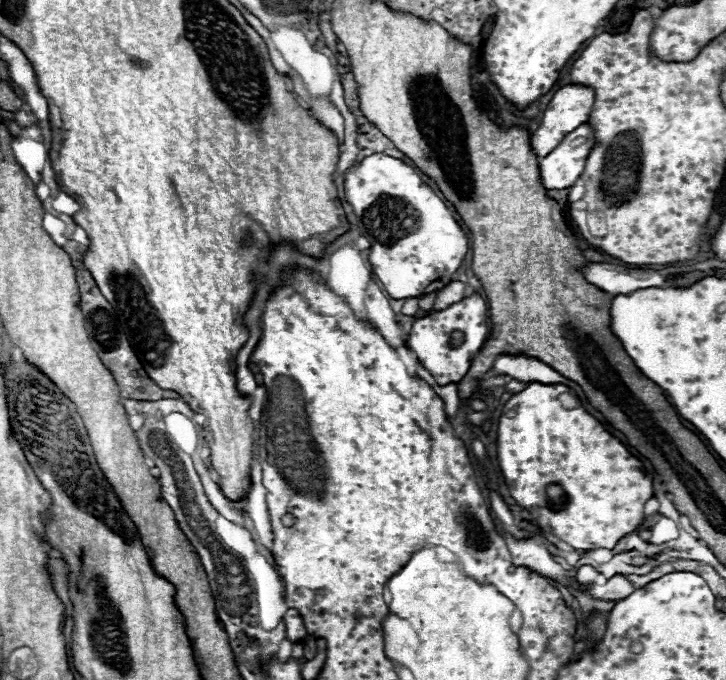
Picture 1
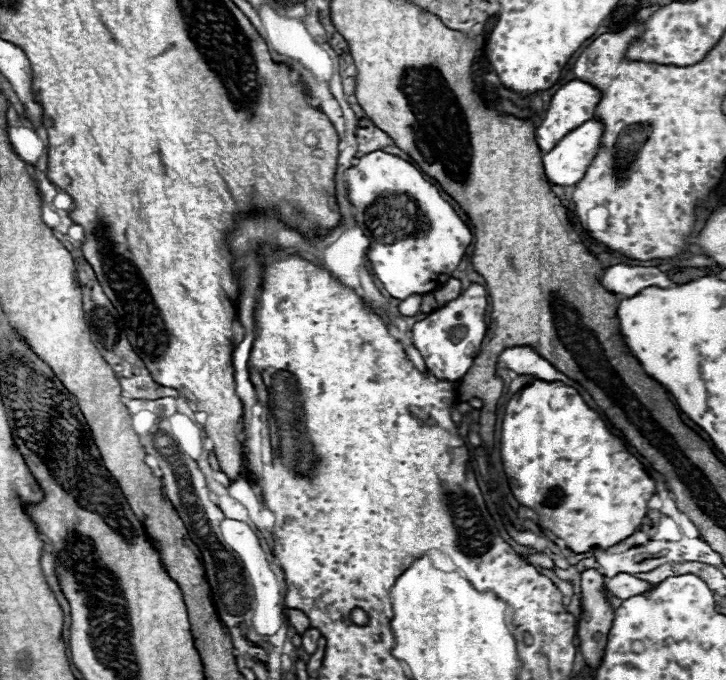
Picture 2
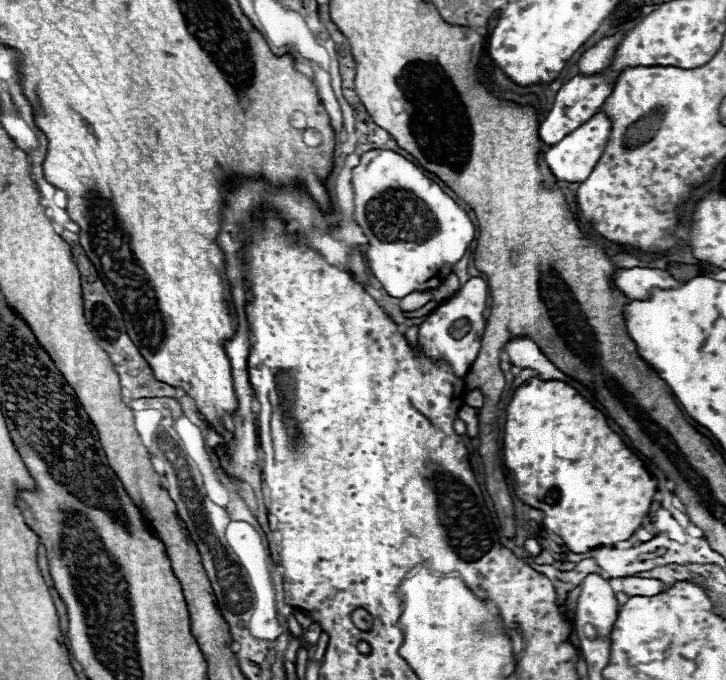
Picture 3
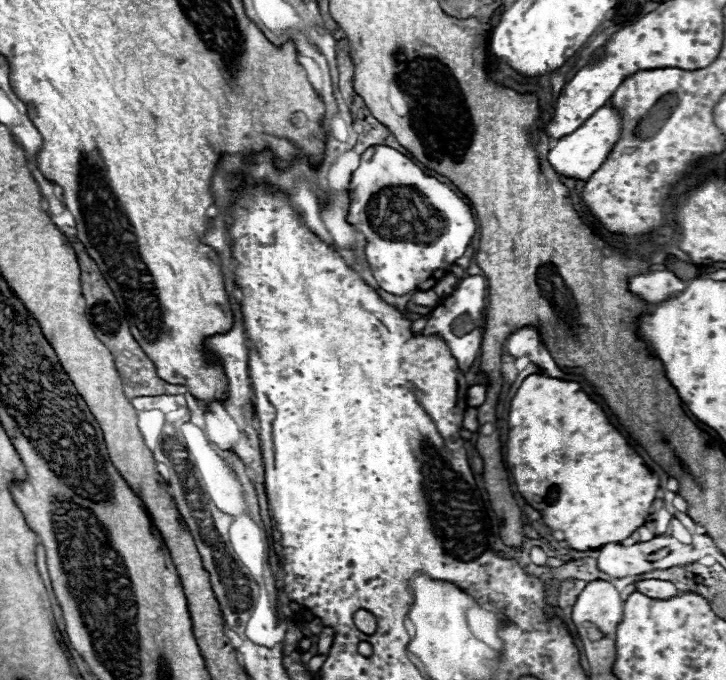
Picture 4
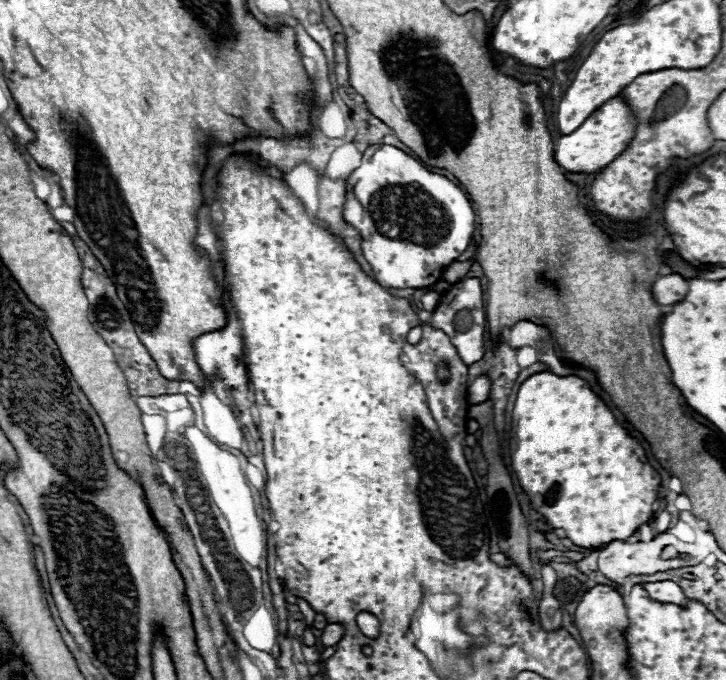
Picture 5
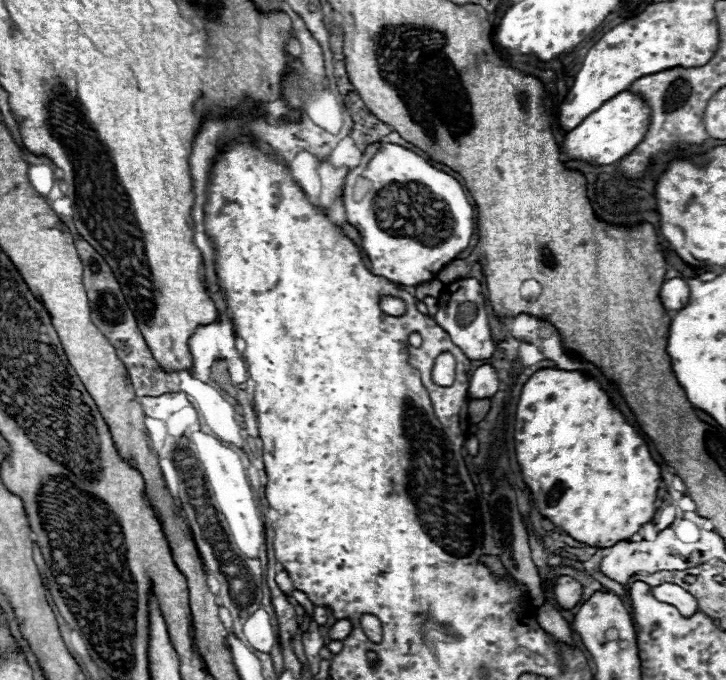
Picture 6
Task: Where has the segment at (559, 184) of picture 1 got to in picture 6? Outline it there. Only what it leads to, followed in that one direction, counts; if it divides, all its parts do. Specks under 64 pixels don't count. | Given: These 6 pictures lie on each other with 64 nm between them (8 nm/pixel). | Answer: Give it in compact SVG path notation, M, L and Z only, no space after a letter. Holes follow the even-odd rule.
M628 90L620 92L620 96L606 100L580 126L576 126L572 132L566 134L562 142L562 152L570 160L582 160L592 166L612 164L620 160L624 154L628 154L644 138L646 128L648 128L648 116L650 116L650 110L638 96L634 96Z

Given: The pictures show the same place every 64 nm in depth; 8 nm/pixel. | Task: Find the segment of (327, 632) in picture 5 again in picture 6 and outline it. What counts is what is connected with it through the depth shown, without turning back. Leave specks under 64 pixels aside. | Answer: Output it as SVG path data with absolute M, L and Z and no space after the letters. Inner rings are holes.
M338 620L330 630L328 630L328 638L330 640L344 640L352 630L352 624L348 620Z

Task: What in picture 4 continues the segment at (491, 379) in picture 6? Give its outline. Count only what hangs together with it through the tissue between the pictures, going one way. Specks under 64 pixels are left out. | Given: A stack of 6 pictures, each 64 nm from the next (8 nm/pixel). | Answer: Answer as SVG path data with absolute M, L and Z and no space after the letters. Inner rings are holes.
M474 384L474 386L468 388L468 392L466 392L466 402L468 402L470 406L474 406L474 408L476 408L476 406L482 406L484 400L486 400L486 386Z

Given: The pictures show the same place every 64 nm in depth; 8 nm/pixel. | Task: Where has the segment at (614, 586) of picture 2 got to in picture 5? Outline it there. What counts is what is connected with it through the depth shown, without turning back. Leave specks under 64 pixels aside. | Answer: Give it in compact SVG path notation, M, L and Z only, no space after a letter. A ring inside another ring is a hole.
M672 580L646 582L646 584L642 584L642 588L648 592L648 596L652 596L654 600L660 600L660 602L674 602L674 604L684 604L686 602L686 594Z

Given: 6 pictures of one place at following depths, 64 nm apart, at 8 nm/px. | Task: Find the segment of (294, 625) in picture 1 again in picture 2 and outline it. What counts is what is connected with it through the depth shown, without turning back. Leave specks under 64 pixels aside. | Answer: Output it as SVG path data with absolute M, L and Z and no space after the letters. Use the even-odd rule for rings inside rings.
M290 608L290 610L288 610L288 622L290 622L292 630L294 630L296 634L300 634L300 636L302 636L302 634L308 630L308 626L310 626L308 618L304 616L304 612L294 610L294 608Z

